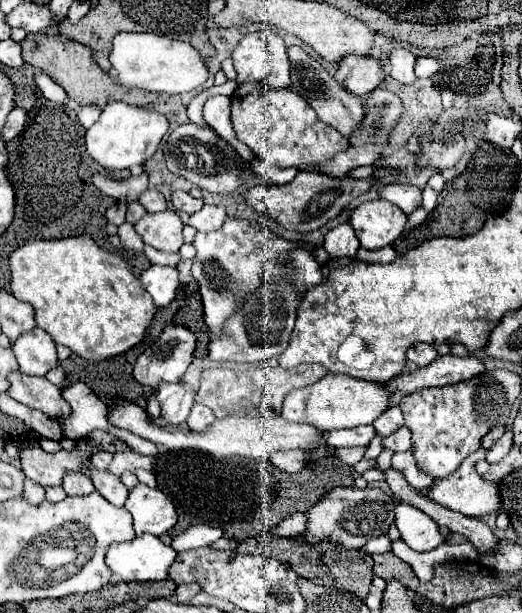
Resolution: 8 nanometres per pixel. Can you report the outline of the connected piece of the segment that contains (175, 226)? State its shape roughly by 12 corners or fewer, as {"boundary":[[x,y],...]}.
{"boundary":[[175,211],[147,213],[135,231],[147,245],[179,253],[185,243]]}

